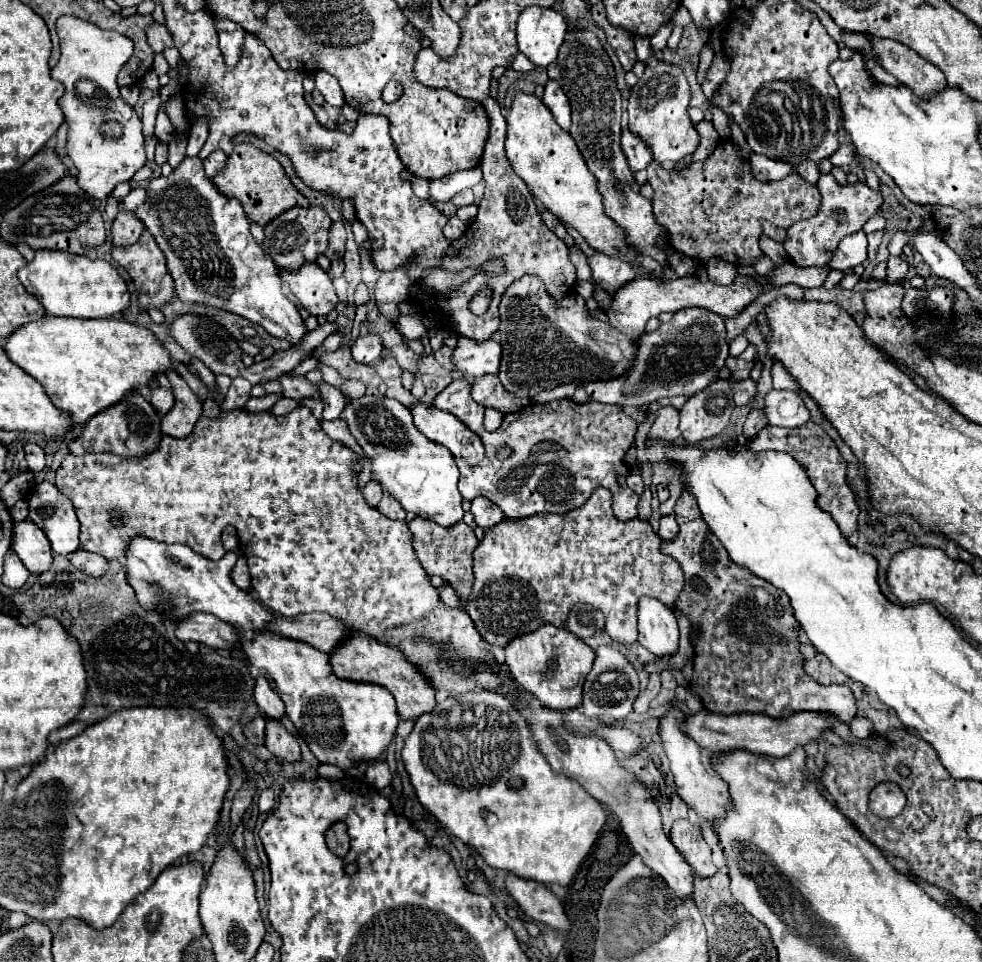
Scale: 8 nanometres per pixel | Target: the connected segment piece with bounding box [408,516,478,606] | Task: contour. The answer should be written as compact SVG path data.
M416 516L408 526L410 526L410 532L414 536L414 550L416 550L418 558L422 560L422 566L426 568L426 572L438 574L444 578L444 582L454 586L454 590L462 598L462 606L464 606L464 602L468 600L468 596L472 592L472 584L474 584L472 550L478 544L474 530L464 522L458 522L454 526L444 528L444 526L432 522L428 518L422 518L422 516Z

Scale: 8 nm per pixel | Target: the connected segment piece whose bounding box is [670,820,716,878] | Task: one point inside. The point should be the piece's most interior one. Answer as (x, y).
(687, 838)

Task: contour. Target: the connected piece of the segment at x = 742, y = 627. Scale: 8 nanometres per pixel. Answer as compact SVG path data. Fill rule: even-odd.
M682 492L680 500L676 502L676 512L674 512L674 516L676 516L676 522L680 524L680 532L678 532L678 536L672 538L672 540L662 540L660 552L672 556L674 560L678 560L678 564L682 566L684 576L686 576L686 584L684 584L684 588L682 588L682 592L680 592L676 604L674 604L674 610L680 612L682 616L686 616L686 618L690 620L690 624L696 624L696 626L698 626L698 634L694 636L694 652L696 652L696 656L694 656L694 674L692 674L692 680L690 680L690 688L692 688L692 692L698 694L698 698L702 700L702 706L704 706L706 710L710 710L710 712L716 712L716 714L760 712L760 714L770 716L770 718L786 718L786 716L790 716L790 714L794 714L794 712L798 712L798 710L826 710L826 712L832 712L832 714L840 716L842 720L852 720L852 718L856 716L858 708L856 708L856 698L854 698L852 690L850 690L846 684L844 684L844 686L822 686L822 684L818 684L818 682L814 682L812 678L806 676L806 672L804 672L804 668L802 668L802 662L804 662L804 660L802 660L802 654L800 654L800 650L798 650L798 630L800 630L800 628L798 628L798 622L794 620L794 614L792 614L792 610L790 610L788 596L786 596L784 592L778 592L772 584L768 584L768 582L764 582L764 580L758 580L758 578L750 576L744 568L738 568L736 564L732 564L732 560L728 558L728 554L726 554L726 550L722 548L722 544L718 544L718 538L716 538L716 536L706 528L706 524L702 522L702 516L700 516L700 512L698 512L698 506L696 506L694 496L690 496L688 492Z

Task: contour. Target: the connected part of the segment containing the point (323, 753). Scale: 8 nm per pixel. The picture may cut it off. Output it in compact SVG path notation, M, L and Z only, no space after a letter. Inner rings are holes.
M132 536L128 542L124 554L126 578L142 608L156 612L164 622L172 624L190 614L206 612L238 626L248 662L258 668L272 690L284 700L288 718L322 764L334 764L348 772L362 760L374 762L384 754L388 744L396 738L396 726L400 722L394 696L378 684L350 682L334 676L328 654L306 642L268 632L266 622L272 620L272 614L262 610L260 602L254 600L250 592L230 580L238 550L226 552L222 560L214 562L182 544L166 544L146 536Z

